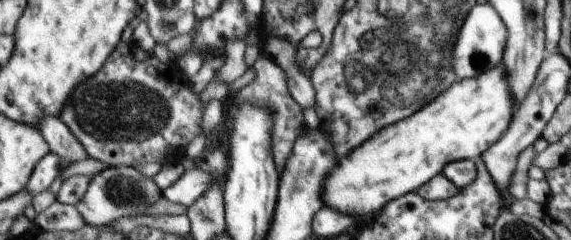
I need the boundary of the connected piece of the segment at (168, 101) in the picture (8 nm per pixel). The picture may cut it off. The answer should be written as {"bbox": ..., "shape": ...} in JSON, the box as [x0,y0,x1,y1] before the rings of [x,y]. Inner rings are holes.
{"bbox":[59,41,205,168],"shape":[[[132,41],[122,42],[108,57],[100,73],[95,73],[88,81],[74,88],[59,118],[86,148],[89,157],[108,165],[108,168],[133,166],[134,163],[176,163],[185,157],[186,146],[190,141],[202,133],[205,105],[201,97],[190,88],[188,79],[178,68],[177,59],[162,62],[154,53],[147,53]]]}

